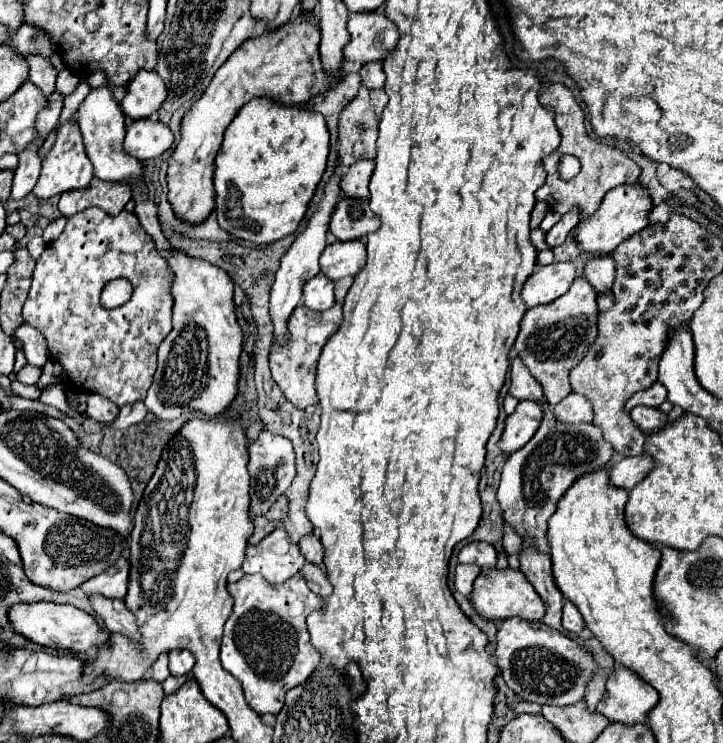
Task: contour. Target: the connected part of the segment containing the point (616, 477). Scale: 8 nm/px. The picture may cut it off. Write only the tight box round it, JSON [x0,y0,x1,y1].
[609,454,653,490]

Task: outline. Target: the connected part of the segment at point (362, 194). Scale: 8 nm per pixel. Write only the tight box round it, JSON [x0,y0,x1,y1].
[341,160,373,198]

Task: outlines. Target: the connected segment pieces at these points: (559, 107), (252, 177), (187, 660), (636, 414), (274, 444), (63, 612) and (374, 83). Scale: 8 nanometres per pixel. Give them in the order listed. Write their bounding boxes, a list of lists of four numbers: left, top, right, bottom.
[[535,84,641,218],[215,98,329,244],[169,650,195,676],[631,406,667,434],[249,430,295,518],[11,602,109,654],[359,60,385,88]]

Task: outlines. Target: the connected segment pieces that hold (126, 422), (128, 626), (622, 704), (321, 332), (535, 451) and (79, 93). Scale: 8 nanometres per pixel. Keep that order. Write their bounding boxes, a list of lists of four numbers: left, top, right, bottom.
[[109,404,147,430],[89,596,141,642],[597,668,659,726],[269,300,343,408],[497,358,613,552],[59,80,91,124]]

